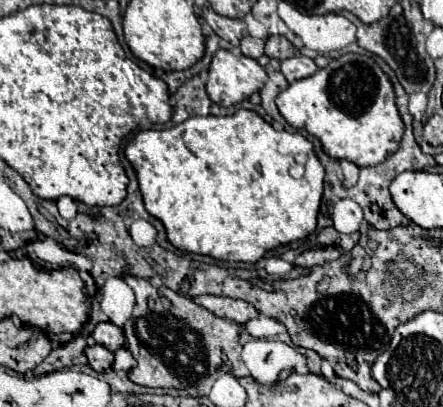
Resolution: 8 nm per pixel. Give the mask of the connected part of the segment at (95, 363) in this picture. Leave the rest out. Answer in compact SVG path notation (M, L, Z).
M98 343L92 345L92 347L86 347L84 355L88 357L88 363L94 371L106 371L112 365L112 359L114 359L112 351L108 351L106 347L102 347Z

